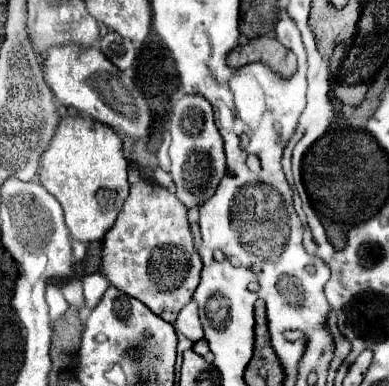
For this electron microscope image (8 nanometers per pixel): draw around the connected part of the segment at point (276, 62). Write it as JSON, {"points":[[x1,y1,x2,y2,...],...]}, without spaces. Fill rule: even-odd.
{"points":[[257,36,243,46,235,46,227,54,227,64,231,68,245,66,249,62,265,62,281,76,291,76,297,70,297,58,291,50,279,44,273,36]]}

